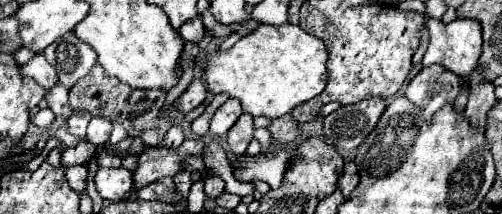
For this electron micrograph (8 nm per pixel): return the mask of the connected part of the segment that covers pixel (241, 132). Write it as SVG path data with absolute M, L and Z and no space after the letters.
M242 114L236 124L228 130L228 146L236 156L242 156L252 140L252 132L254 132L254 124L252 124L252 116L250 114Z

